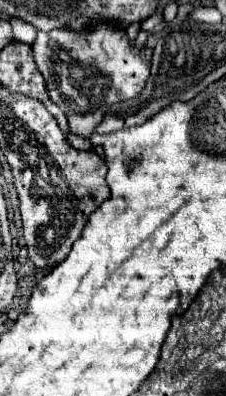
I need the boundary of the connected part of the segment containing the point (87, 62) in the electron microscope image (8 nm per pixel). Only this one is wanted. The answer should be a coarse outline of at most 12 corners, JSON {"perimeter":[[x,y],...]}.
{"perimeter":[[125,31],[39,33],[49,97],[91,137],[137,97],[151,59]]}

